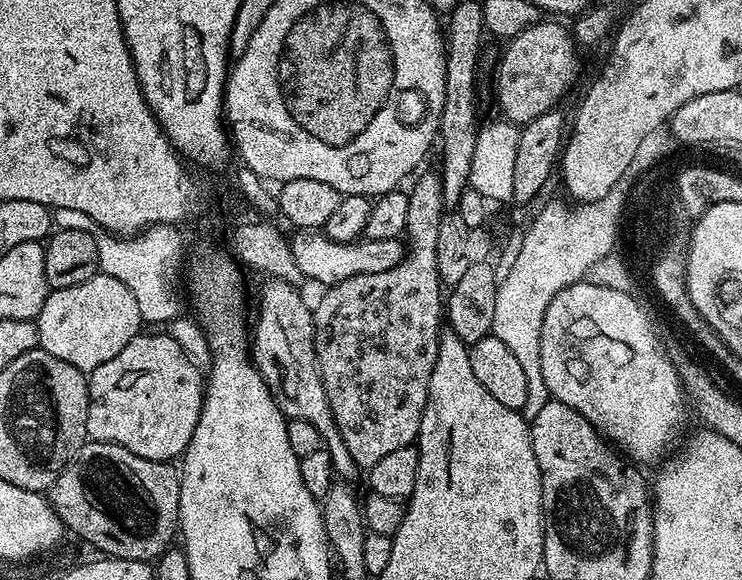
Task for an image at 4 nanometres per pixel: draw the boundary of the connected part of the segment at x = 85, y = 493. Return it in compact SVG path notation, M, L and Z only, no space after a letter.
M99 442L85 443L73 460L71 460L64 469L60 471L60 477L53 482L50 489L50 503L54 511L58 514L58 518L64 524L65 529L69 533L72 532L76 536L81 536L88 544L93 544L97 548L97 553L103 554L108 558L118 560L147 560L155 561L157 558L169 551L172 539L177 539L178 529L180 527L180 472L172 469L171 463L162 460L147 460L146 458L138 458L138 454L130 454L130 450L126 450L117 444L101 444Z

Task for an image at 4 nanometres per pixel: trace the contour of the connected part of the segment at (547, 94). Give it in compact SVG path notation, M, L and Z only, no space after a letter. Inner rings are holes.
M544 18L540 23L530 26L530 30L522 30L514 39L503 45L504 53L500 56L500 65L496 68L496 100L500 103L500 112L509 124L523 126L530 123L538 114L553 111L556 104L572 88L576 80L576 51L578 45L573 33L568 32L555 19Z

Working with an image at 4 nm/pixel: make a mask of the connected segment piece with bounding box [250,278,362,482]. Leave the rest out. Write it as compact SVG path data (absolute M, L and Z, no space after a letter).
M273 278L265 279L265 284L260 288L260 309L256 312L256 329L253 327L250 332L250 355L253 364L262 374L266 386L272 391L274 402L278 410L288 420L301 420L310 422L314 430L318 430L320 443L328 449L332 459L332 471L341 481L355 482L354 480L362 476L362 470L350 458L350 450L346 450L346 442L342 442L342 434L336 425L334 414L330 410L330 404L326 398L324 383L320 377L320 367L316 364L316 347L314 346L312 314L313 309L310 304L300 297L301 289L292 284L287 284L284 280Z

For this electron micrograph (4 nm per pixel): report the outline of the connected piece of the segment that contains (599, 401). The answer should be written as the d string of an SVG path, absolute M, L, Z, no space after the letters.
M591 282L571 284L566 290L558 293L554 300L550 302L550 306L546 306L546 316L542 318L542 334L540 335L542 378L546 382L551 399L578 410L578 414L582 414L582 418L589 420L597 432L605 440L615 445L629 461L635 462L640 466L645 466L644 464L656 466L669 455L668 447L671 446L672 439L679 434L680 424L687 422L688 412L690 416L690 404L686 399L684 385L680 383L680 376L676 373L673 357L668 357L667 350L660 345L660 340L656 337L656 332L652 329L652 324L648 321L648 316L644 313L643 306L632 295L631 291L614 290L613 288L607 288L601 284Z

